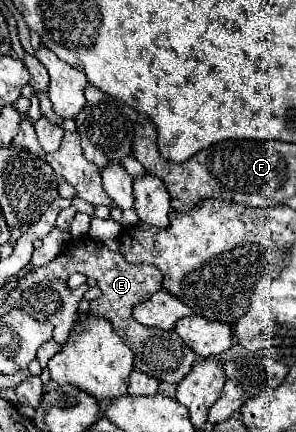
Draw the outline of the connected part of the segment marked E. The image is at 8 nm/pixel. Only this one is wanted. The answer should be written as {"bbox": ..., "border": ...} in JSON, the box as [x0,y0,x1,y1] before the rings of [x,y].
{"bbox":[17,238,195,382],"border":[[[90,238],[81,240],[73,240],[69,242],[71,246],[67,246],[59,256],[55,256],[47,266],[41,266],[37,270],[29,270],[25,272],[25,276],[19,280],[17,288],[27,290],[29,286],[43,282],[43,280],[51,280],[51,278],[61,278],[67,280],[73,272],[85,274],[85,276],[93,276],[99,282],[101,288],[101,296],[97,300],[91,302],[91,312],[99,312],[99,316],[107,318],[113,324],[113,330],[119,334],[119,338],[127,344],[133,346],[135,352],[135,368],[161,380],[161,382],[179,382],[193,366],[195,362],[195,352],[187,346],[181,344],[181,340],[177,340],[175,332],[161,332],[157,328],[145,328],[141,324],[137,324],[131,316],[131,306],[145,302],[149,296],[153,296],[153,292],[157,292],[161,288],[161,272],[153,266],[153,264],[129,264],[123,260],[123,256],[119,252],[111,252],[105,244],[97,244]]]}

